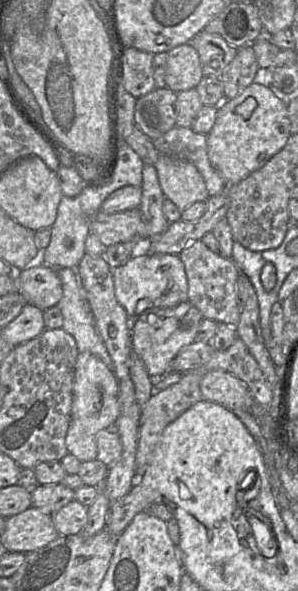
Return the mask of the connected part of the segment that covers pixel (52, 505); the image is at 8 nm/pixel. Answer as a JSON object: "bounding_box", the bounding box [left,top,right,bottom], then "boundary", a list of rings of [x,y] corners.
{"bounding_box":[31,483,75,514],"boundary":[[[64,483],[36,485],[31,489],[32,507],[53,514],[75,499],[75,490]]]}

